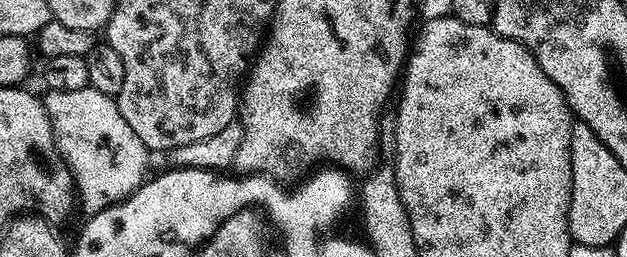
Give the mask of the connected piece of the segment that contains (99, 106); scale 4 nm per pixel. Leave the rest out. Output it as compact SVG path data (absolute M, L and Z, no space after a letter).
M90 86L70 93L48 91L45 96L42 102L52 122L56 149L73 175L85 212L95 213L117 203L145 182L150 152L142 145L142 137L126 125L126 117L122 117L113 96Z

